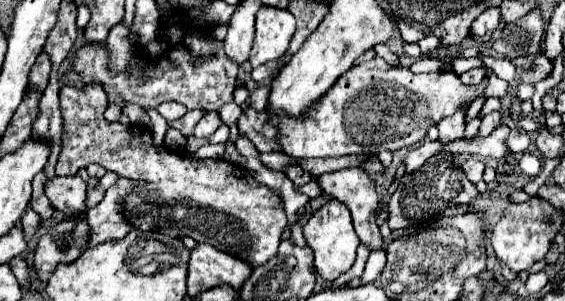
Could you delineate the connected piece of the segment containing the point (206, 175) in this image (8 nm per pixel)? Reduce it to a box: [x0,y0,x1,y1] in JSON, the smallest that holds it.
[56,85,286,267]

